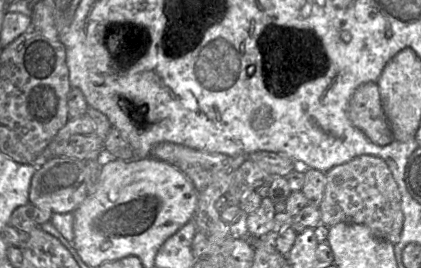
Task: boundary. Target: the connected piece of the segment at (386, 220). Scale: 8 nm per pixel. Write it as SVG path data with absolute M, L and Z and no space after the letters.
M362 155L325 174L325 193L319 207L321 224L327 227L337 223L361 224L369 227L378 238L393 245L398 243L404 223L402 198L384 160Z

